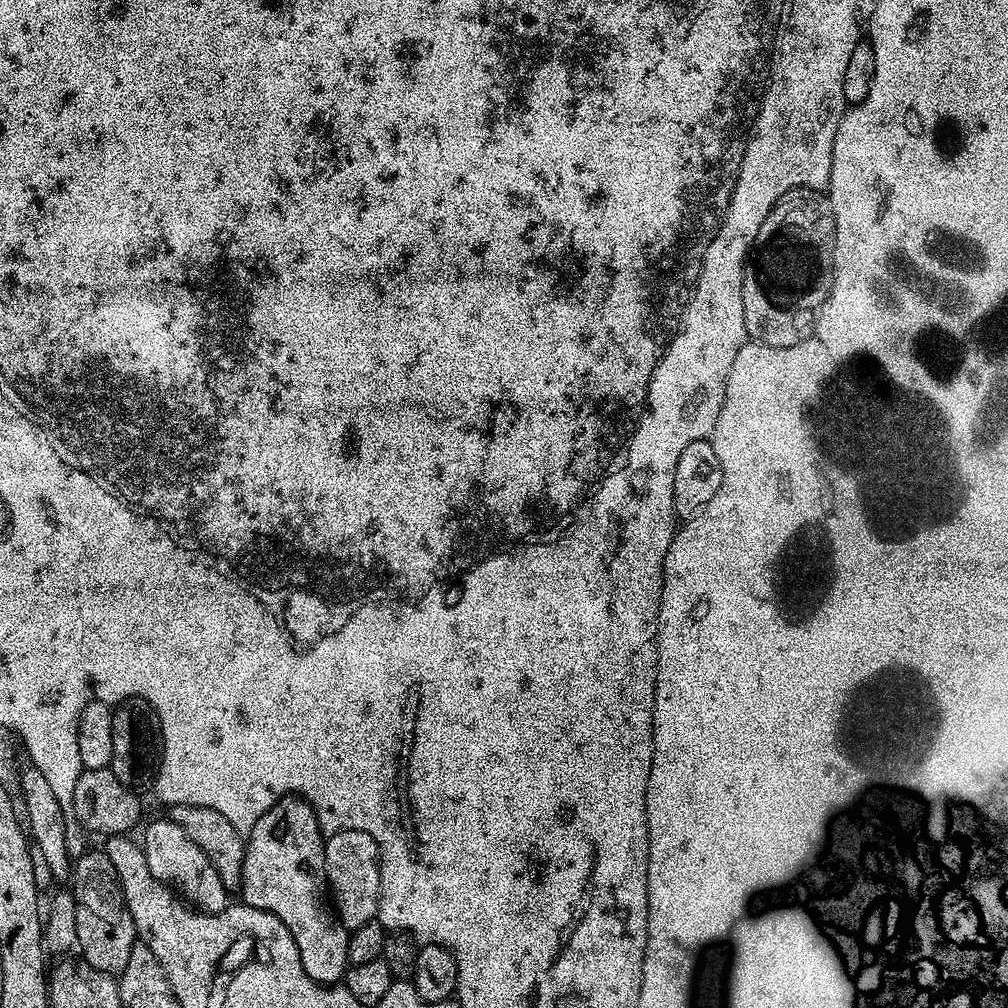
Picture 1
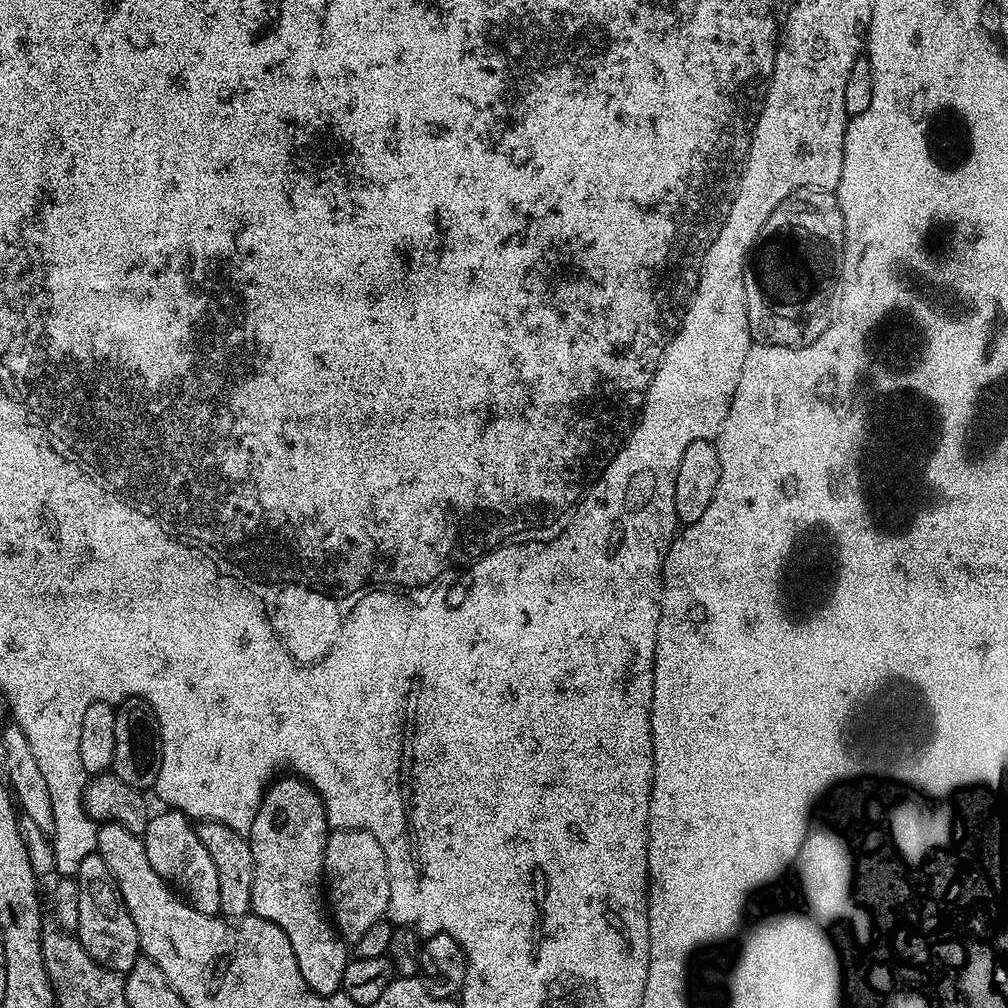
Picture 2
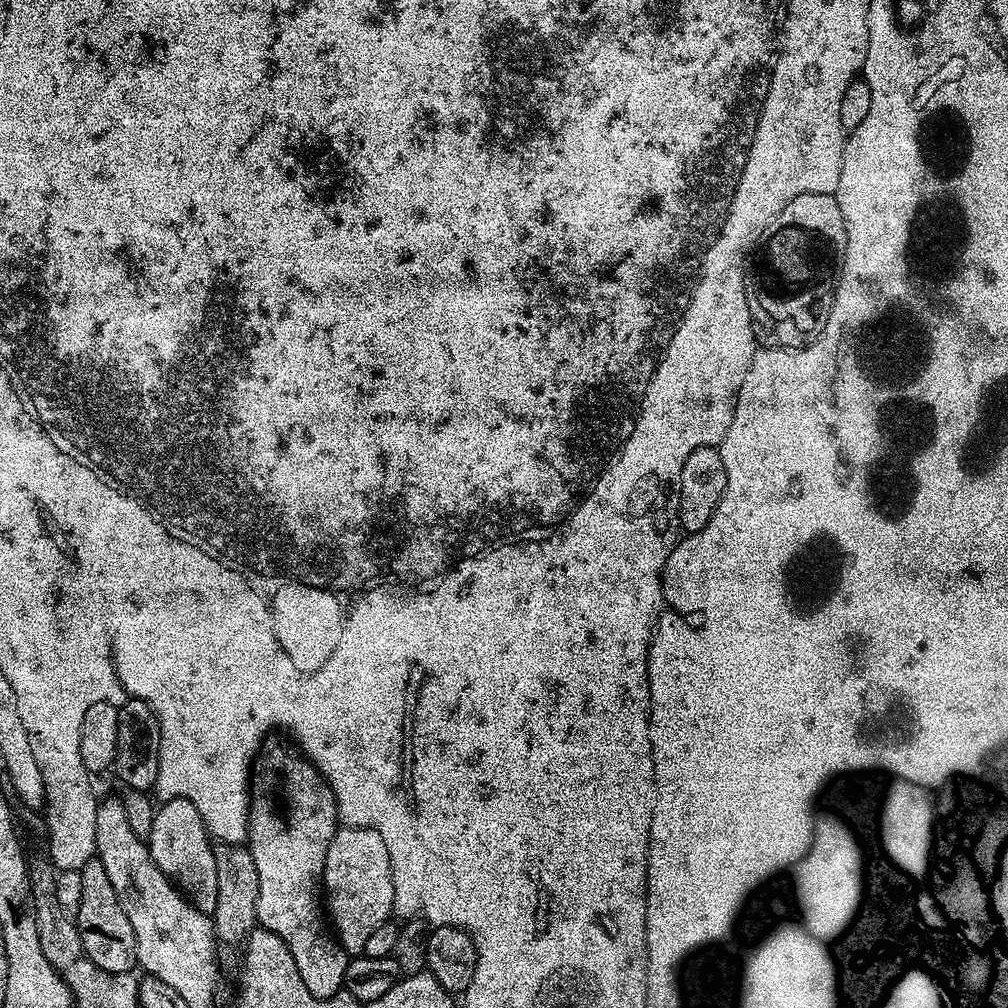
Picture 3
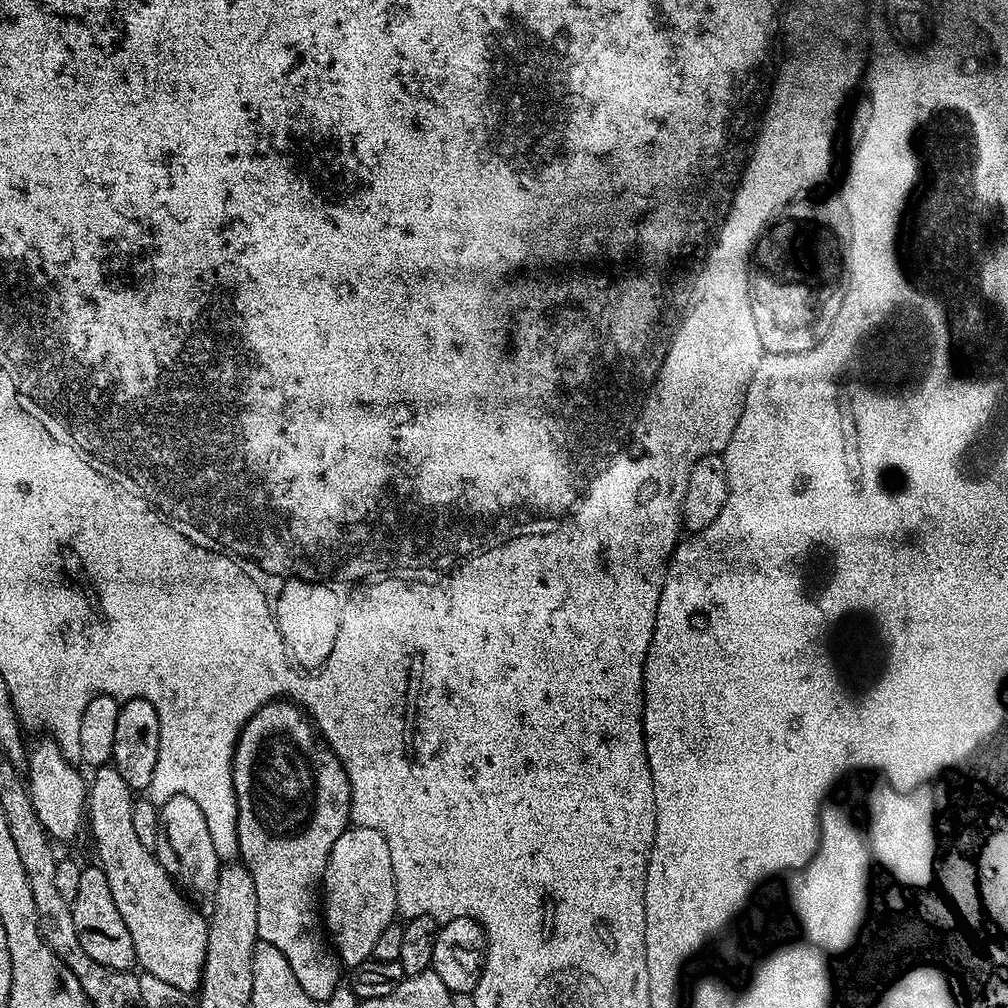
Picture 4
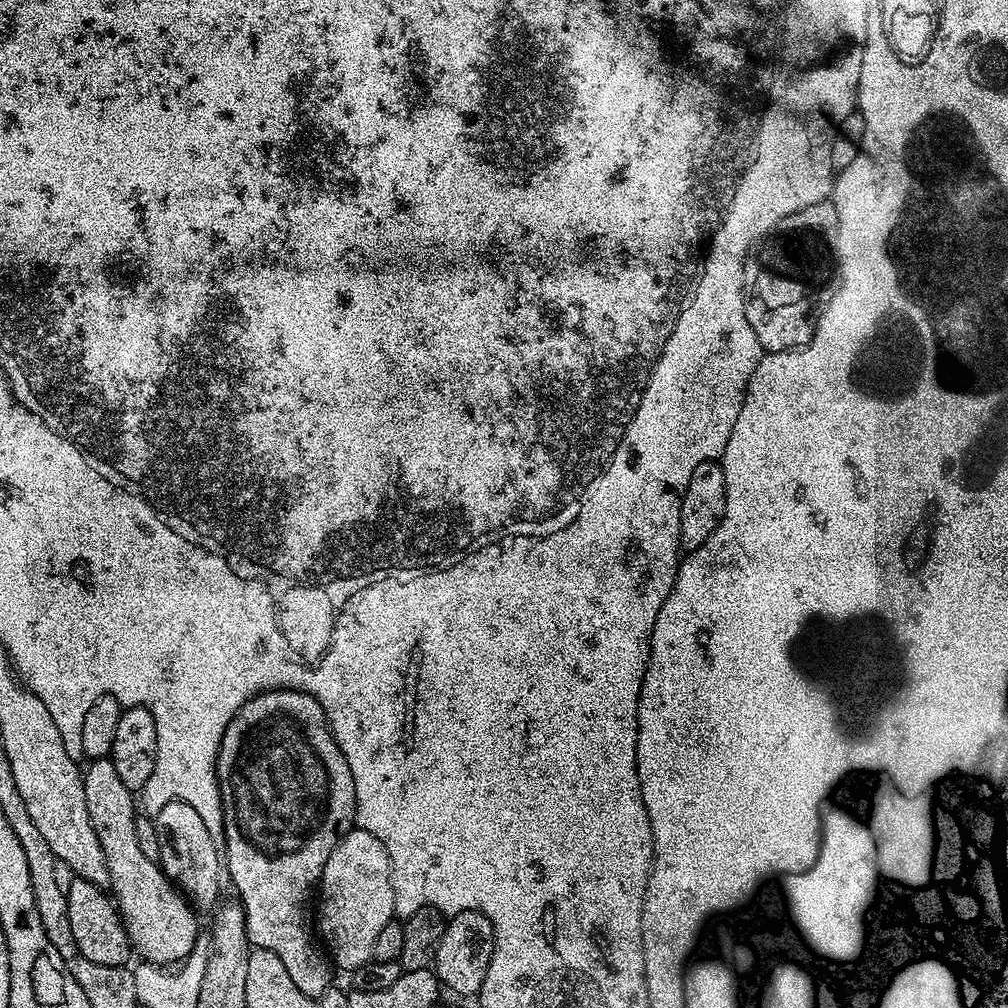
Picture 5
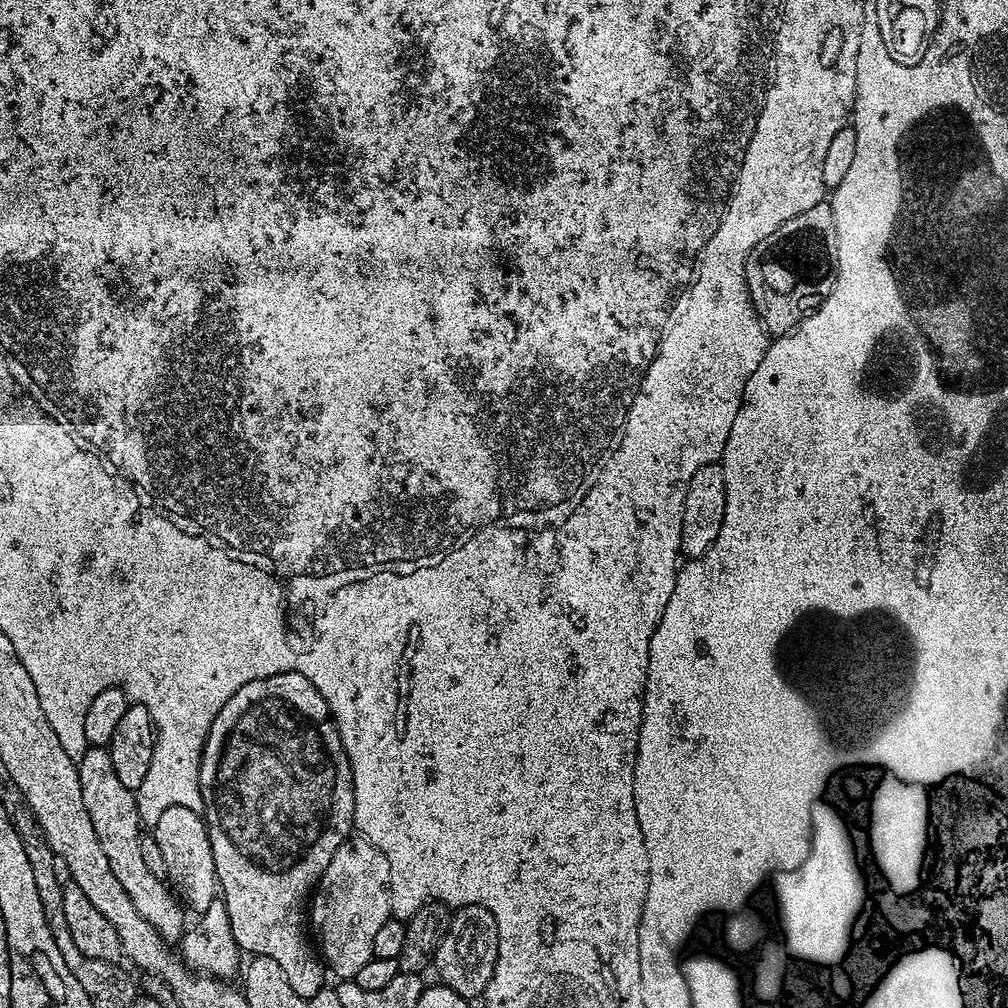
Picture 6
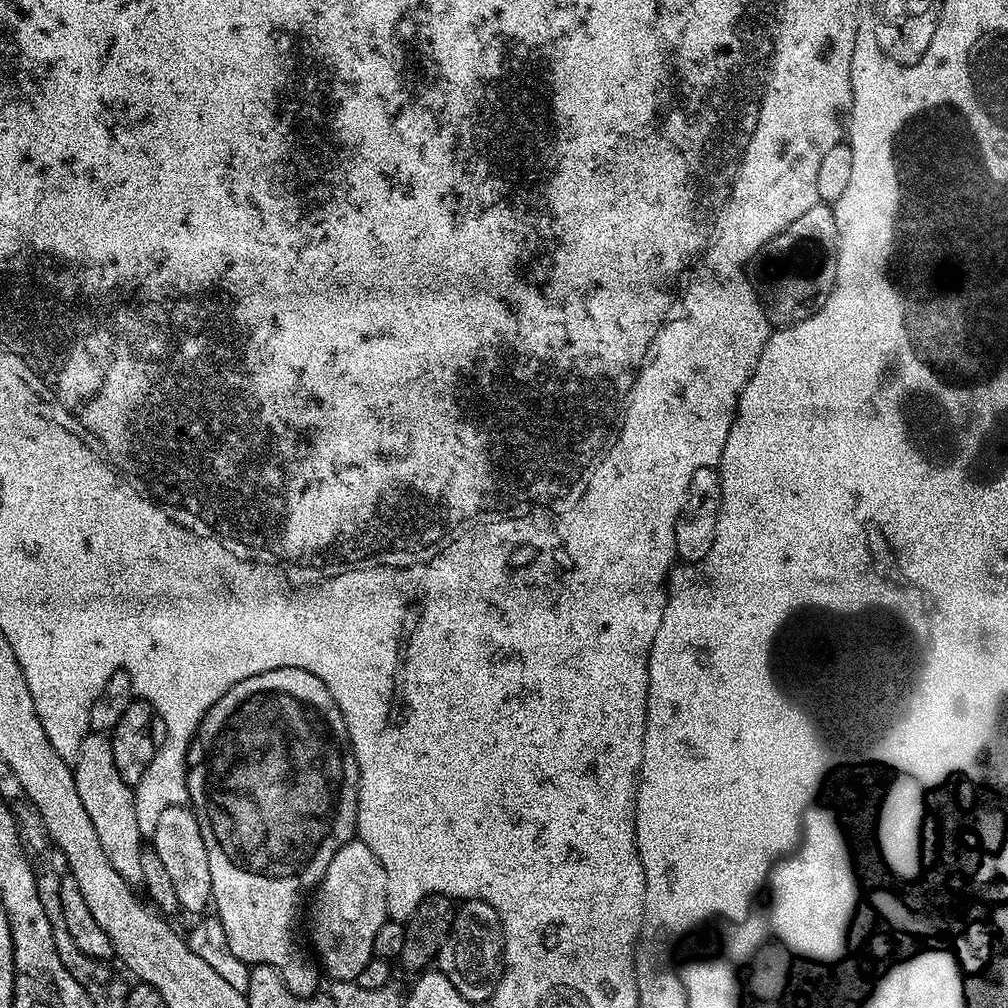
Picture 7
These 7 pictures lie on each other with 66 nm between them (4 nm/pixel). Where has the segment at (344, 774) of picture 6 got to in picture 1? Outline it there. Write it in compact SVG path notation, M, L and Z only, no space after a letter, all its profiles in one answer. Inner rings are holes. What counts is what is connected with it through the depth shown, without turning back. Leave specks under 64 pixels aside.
M283 796L276 800L258 822L246 834L244 845L244 865L240 875L239 895L243 903L254 906L258 910L266 910L290 930L294 938L294 946L298 946L298 954L302 958L302 967L306 974L314 978L314 982L336 986L343 981L349 968L348 934L349 929L340 922L340 917L330 907L330 893L326 878L326 854L324 841L326 837L320 831L318 818L314 810L299 796Z

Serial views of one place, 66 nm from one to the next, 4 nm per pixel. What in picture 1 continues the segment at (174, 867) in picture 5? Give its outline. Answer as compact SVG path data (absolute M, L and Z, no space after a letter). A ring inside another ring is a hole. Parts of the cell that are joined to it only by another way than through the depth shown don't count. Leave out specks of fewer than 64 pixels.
M171 818L154 821L144 832L142 847L146 854L146 866L150 866L150 874L171 888L179 899L202 912L221 912L228 908L230 889L222 886L218 870L214 870L210 858L198 850L198 846L186 835L186 830L182 830L182 826L175 824Z

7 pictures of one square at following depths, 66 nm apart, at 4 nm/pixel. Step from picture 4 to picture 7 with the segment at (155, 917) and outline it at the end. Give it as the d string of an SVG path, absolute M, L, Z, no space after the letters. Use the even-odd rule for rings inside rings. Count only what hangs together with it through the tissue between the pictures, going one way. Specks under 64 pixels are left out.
M89 731L84 737L80 753L74 758L74 771L78 798L82 798L82 806L86 806L86 814L102 842L102 851L110 858L110 866L114 866L128 884L139 885L142 881L142 837L138 830L136 792L133 785L122 782L118 766L114 766L111 739L105 733Z

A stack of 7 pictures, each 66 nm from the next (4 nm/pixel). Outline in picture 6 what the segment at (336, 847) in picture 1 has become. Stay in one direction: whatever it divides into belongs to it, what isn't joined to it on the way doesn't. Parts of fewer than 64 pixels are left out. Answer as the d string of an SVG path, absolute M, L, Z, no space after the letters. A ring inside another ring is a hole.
M349 838L342 842L342 846L338 846L338 850L334 850L334 858L330 858L330 866L326 866L319 884L310 897L310 928L327 971L331 975L333 972L336 978L351 980L355 978L362 966L373 960L374 938L382 922L386 922L392 916L389 882L390 862L386 862L382 850L375 848L369 840Z

